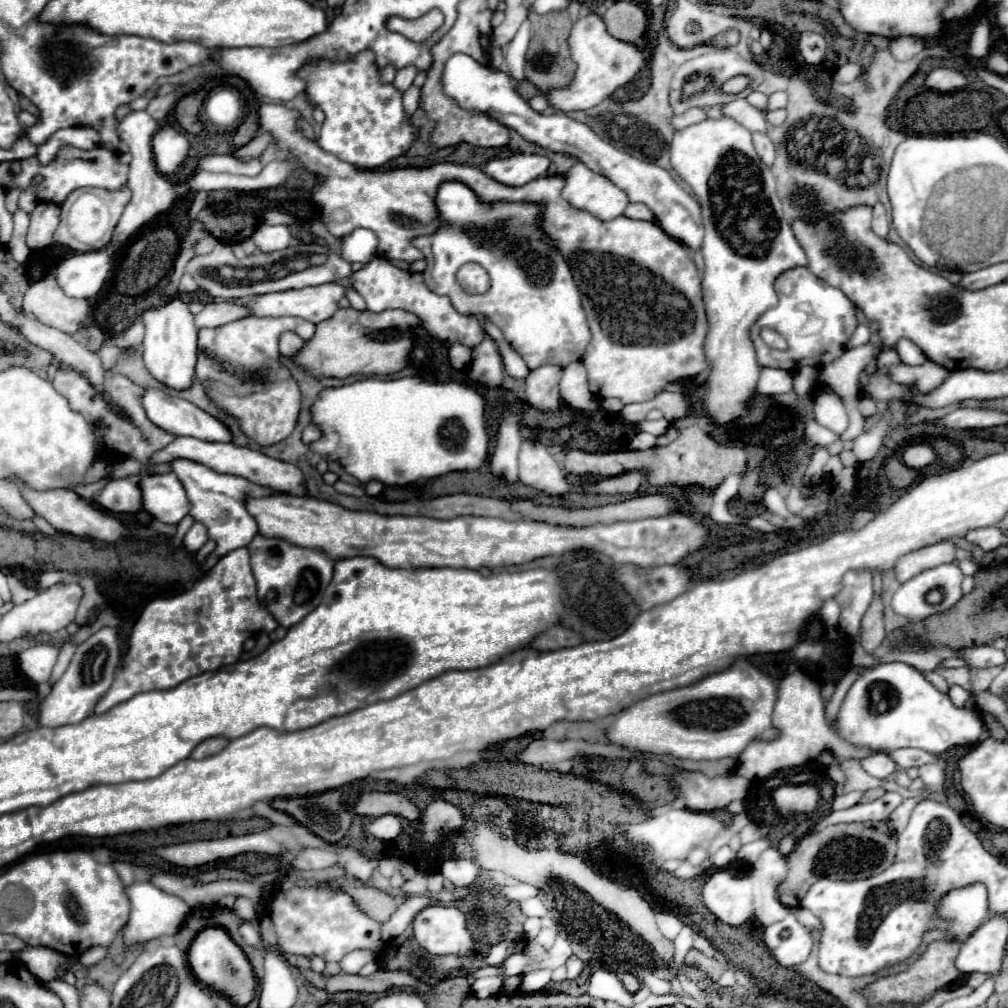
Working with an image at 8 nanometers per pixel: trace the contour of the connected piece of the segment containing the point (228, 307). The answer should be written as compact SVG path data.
M223 301L223 303L207 303L203 307L203 311L195 315L195 321L197 321L197 329L221 327L221 325L241 319L245 315L249 315L249 311L241 303Z

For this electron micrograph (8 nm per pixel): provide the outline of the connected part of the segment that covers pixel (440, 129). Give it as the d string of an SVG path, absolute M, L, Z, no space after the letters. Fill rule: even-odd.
M435 69L429 71L427 81L421 87L419 107L435 123L435 129L429 135L429 145L433 145L433 147L449 147L449 145L459 145L459 143L471 143L477 147L501 147L501 145L509 143L509 129L505 125L501 125L481 113L475 113L475 115L467 113L451 97L447 97L439 83L439 71L435 71Z

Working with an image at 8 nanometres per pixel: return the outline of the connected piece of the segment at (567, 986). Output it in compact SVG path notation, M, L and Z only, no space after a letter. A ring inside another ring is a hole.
M561 981L561 983L549 983L547 987L543 987L543 991L547 993L567 993L567 995L575 995L577 989L583 989L581 985L577 985L577 981Z

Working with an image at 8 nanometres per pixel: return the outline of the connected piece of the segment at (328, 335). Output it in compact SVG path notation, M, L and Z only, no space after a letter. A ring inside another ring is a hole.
M353 307L337 309L337 313L317 323L317 333L305 341L303 349L291 361L317 379L351 375L389 375L407 365L411 353L411 327L419 327L419 319L407 311L357 311Z

